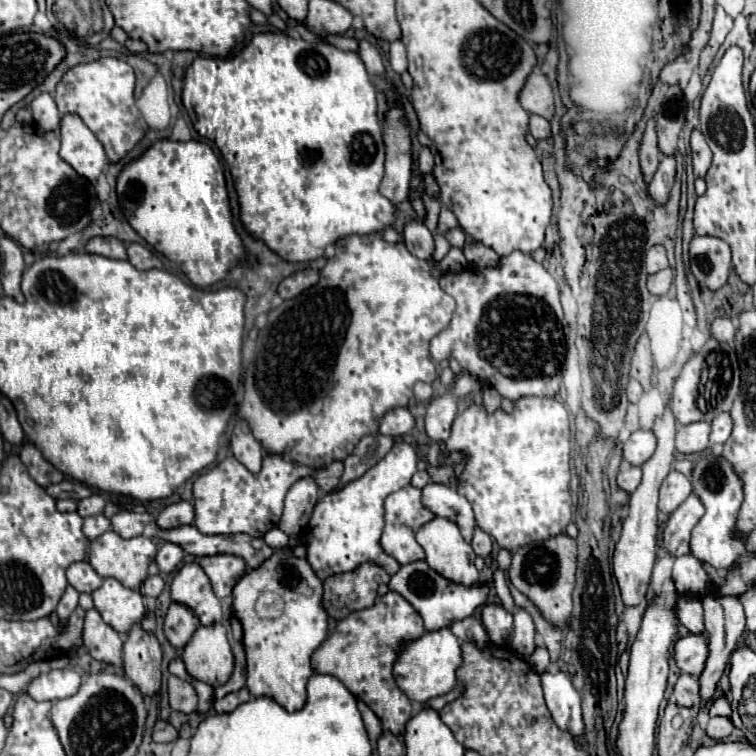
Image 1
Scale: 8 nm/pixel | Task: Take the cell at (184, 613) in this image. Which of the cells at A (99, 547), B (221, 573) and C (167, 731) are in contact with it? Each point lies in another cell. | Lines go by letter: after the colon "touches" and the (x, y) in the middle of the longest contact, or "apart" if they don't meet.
A: apart
B: apart
C: apart

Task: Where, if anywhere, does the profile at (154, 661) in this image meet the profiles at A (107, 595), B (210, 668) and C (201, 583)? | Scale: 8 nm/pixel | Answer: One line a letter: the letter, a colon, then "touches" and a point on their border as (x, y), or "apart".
A: touches (130, 627)
B: apart
C: apart

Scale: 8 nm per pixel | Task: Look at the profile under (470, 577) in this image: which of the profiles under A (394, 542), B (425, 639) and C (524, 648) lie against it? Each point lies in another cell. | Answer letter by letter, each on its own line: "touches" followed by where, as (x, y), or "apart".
A: touches (416, 538)
B: apart
C: apart

